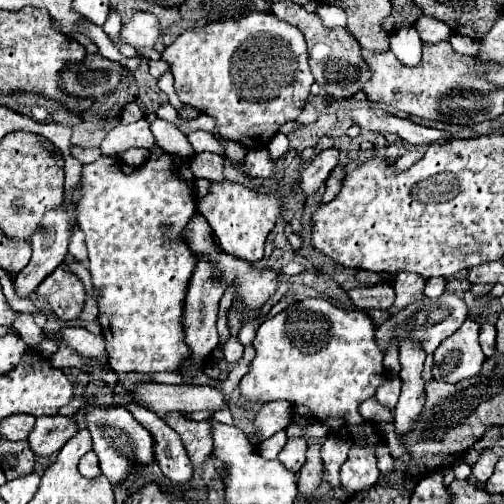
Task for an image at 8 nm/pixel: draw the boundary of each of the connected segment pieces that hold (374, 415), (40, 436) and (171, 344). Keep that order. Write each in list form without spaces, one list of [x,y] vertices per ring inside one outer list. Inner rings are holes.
[[[374,397],[366,399],[366,403],[360,405],[360,415],[372,423],[388,423],[394,419],[394,413],[388,407],[380,405]]]
[[[54,415],[54,417],[38,417],[36,425],[30,433],[30,449],[36,455],[52,455],[64,447],[68,439],[72,439],[78,431],[76,417]]]
[[[104,155],[84,165],[80,179],[82,191],[76,205],[78,225],[86,235],[90,273],[98,291],[98,321],[106,339],[106,353],[114,371],[174,371],[188,357],[182,335],[182,309],[186,285],[196,265],[194,255],[182,241],[182,229],[196,211],[190,159],[160,155],[158,159],[146,161],[146,165],[138,167],[134,173],[124,173],[122,165],[118,157]]]

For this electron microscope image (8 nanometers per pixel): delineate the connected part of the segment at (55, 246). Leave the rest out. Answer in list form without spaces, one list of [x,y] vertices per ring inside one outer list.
[[[66,201],[60,205],[58,211],[50,211],[44,215],[38,231],[32,237],[32,259],[28,263],[26,269],[22,269],[16,277],[14,277],[14,291],[18,297],[28,297],[62,261],[64,255],[68,253],[68,231],[72,227],[72,223],[76,221],[76,215],[66,213]]]

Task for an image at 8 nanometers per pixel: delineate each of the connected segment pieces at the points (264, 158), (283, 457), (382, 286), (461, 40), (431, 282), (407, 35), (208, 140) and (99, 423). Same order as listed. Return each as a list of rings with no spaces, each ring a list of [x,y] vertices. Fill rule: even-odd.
[[[250,149],[246,155],[246,173],[252,177],[268,179],[276,167],[276,161],[272,159],[270,151],[264,149]]]
[[[288,439],[286,447],[280,451],[278,455],[278,461],[288,469],[288,471],[294,471],[298,473],[306,461],[306,439]]]
[[[378,283],[374,287],[354,287],[348,291],[352,303],[360,311],[370,311],[370,309],[380,309],[380,311],[390,311],[394,307],[394,287],[386,283]]]
[[[454,35],[450,39],[450,43],[452,43],[454,51],[456,53],[462,53],[462,55],[476,55],[478,53],[478,47],[480,47],[480,43],[476,43],[476,41],[468,39],[468,37],[462,37],[462,35]]]
[[[444,277],[426,279],[426,287],[422,293],[424,293],[424,297],[440,297],[444,293]]]
[[[404,27],[390,37],[390,51],[398,61],[414,67],[422,59],[422,41],[416,35],[414,27]]]
[[[192,131],[186,135],[188,141],[192,143],[194,151],[196,153],[202,153],[202,151],[212,151],[212,153],[218,153],[218,155],[224,155],[224,149],[220,147],[220,143],[206,131]]]
[[[86,407],[86,429],[92,433],[94,451],[88,451],[80,459],[78,469],[84,477],[96,477],[102,469],[102,473],[112,481],[112,485],[120,485],[136,467],[152,465],[156,461],[154,435],[144,425],[140,425],[126,407]]]

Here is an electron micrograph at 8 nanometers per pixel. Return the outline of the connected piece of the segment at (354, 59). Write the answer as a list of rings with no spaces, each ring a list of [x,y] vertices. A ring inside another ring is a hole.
[[[280,1],[272,5],[272,13],[298,27],[308,43],[308,57],[310,57],[310,69],[314,73],[316,83],[332,97],[332,99],[350,99],[354,93],[362,91],[364,83],[370,79],[370,71],[366,67],[366,61],[362,57],[362,47],[360,43],[346,31],[346,29],[326,29],[316,13],[308,13],[304,7],[290,3],[290,1]]]

